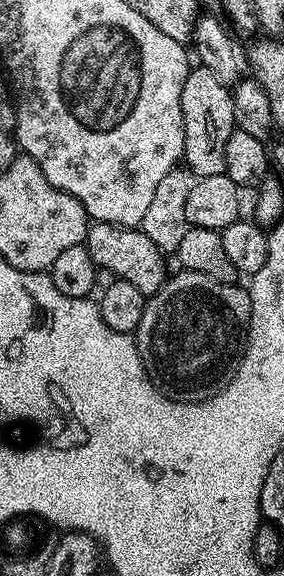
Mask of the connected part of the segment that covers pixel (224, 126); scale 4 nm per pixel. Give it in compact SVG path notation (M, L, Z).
M197 65L189 69L186 84L182 84L182 120L184 121L184 156L183 161L187 169L191 170L197 179L218 176L226 168L226 144L230 140L232 131L236 129L234 120L234 100L232 90L214 72L205 66Z

